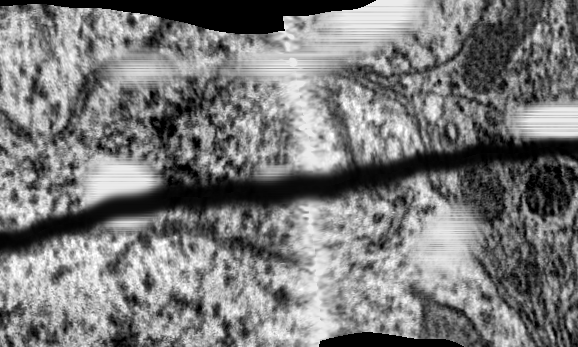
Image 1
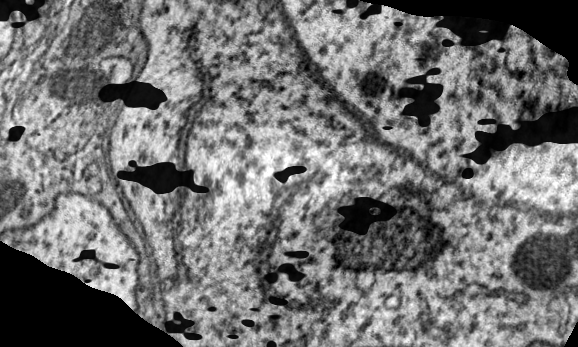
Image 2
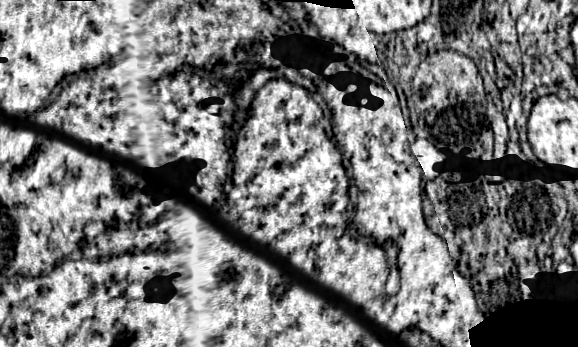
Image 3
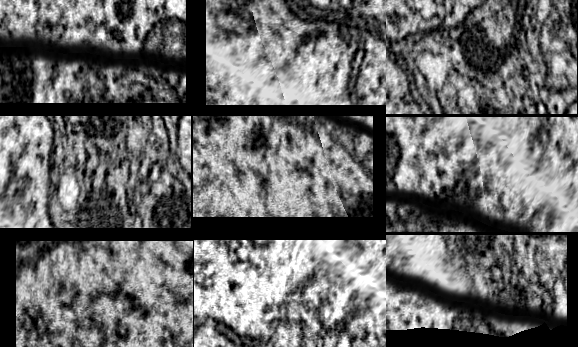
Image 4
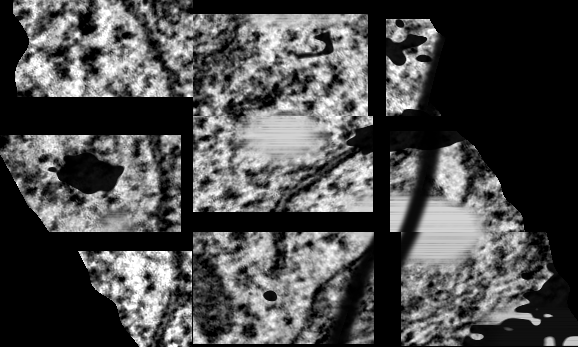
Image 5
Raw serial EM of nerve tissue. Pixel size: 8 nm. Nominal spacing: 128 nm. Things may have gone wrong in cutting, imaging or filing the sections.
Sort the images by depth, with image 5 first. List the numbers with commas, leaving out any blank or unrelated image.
5, 2, 3, 1, 4

